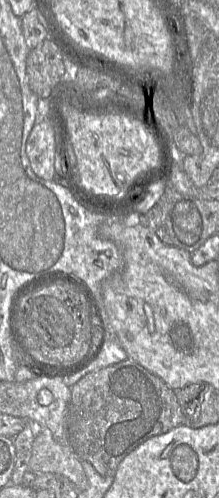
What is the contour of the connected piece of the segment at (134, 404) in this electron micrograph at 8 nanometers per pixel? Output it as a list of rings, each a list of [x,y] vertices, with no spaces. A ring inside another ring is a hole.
[[[130,358],[89,373],[71,387],[68,444],[80,460],[92,464],[101,476],[114,478],[119,463],[137,446],[182,424],[185,424],[185,416],[176,392]]]

